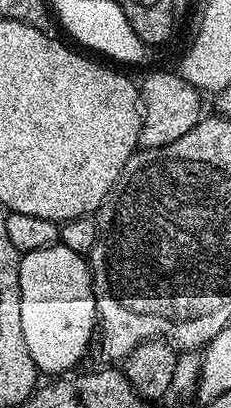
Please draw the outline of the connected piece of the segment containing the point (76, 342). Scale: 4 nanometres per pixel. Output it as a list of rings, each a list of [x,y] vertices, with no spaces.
[[[60,243],[26,253],[22,256],[19,267],[19,291],[21,292],[19,319],[23,319],[23,340],[27,342],[27,351],[31,351],[31,359],[37,364],[38,370],[42,374],[53,373],[49,375],[65,375],[76,370],[78,368],[76,365],[84,359],[89,344],[92,341],[94,344],[95,330],[99,325],[90,262],[82,254],[71,251]]]

